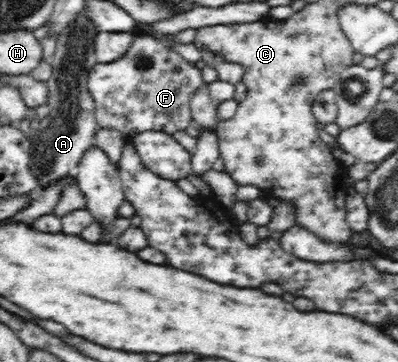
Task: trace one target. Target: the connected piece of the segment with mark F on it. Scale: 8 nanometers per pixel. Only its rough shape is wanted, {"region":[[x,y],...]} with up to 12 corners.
{"region":[[152,35],[96,63],[100,128],[130,142],[193,125],[202,70]]}

